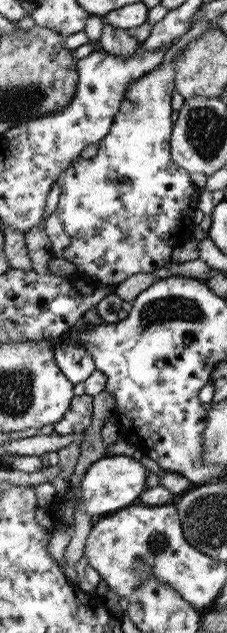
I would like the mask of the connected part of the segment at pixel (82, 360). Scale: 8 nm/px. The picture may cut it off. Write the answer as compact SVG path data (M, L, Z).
M80 320L74 328L64 334L64 339L55 340L55 361L60 370L66 375L66 378L74 385L78 382L84 382L95 370L95 364L92 357L86 352L85 346L70 339L72 334L86 332L88 328L94 328L85 320Z

